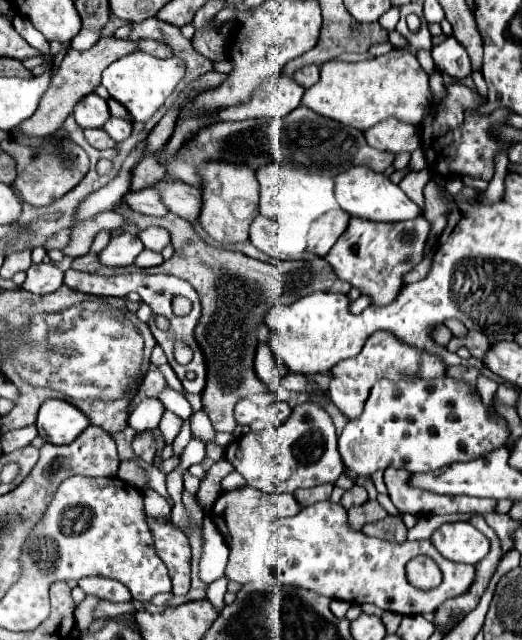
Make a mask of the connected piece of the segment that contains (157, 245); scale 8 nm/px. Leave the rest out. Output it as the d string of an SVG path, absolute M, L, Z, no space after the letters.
M160 227L144 229L144 231L140 231L138 237L142 239L142 243L144 243L146 249L156 251L156 253L160 253L160 251L170 243L170 235L168 235L168 231L166 231L166 229L160 229Z

